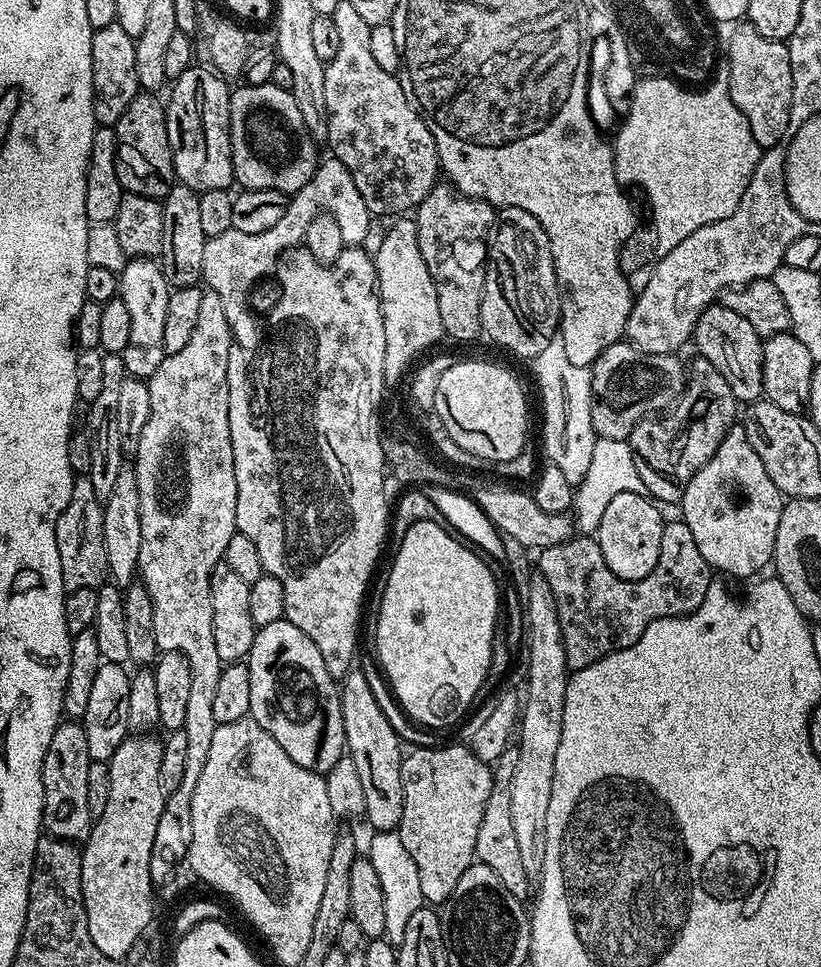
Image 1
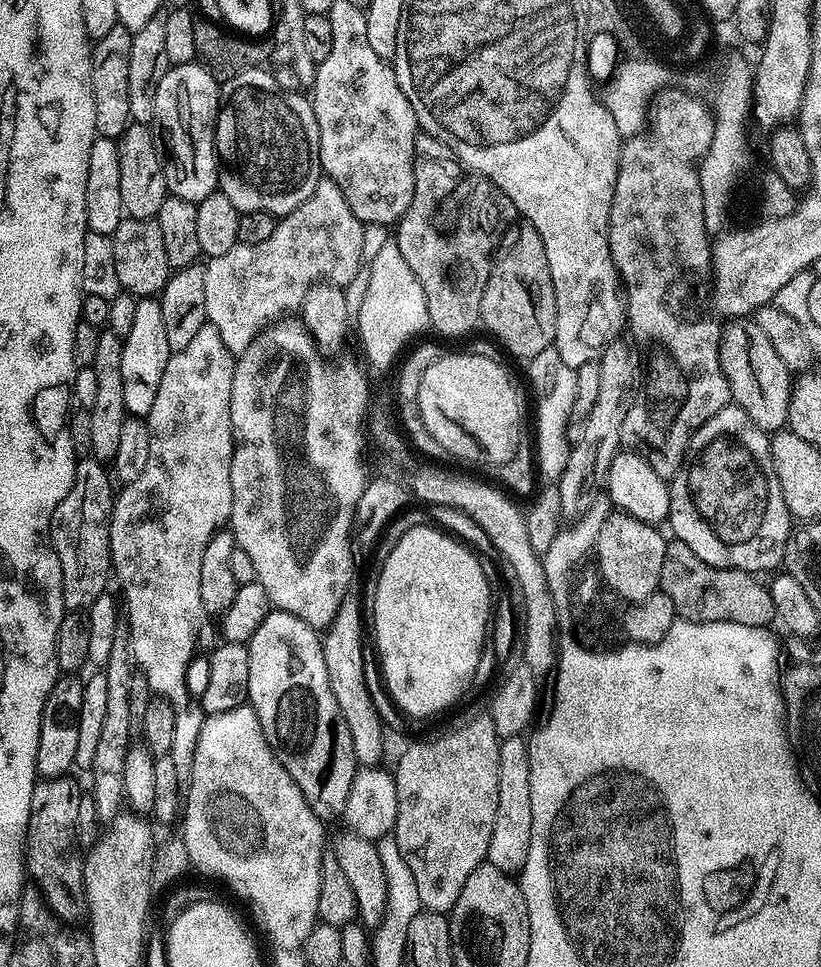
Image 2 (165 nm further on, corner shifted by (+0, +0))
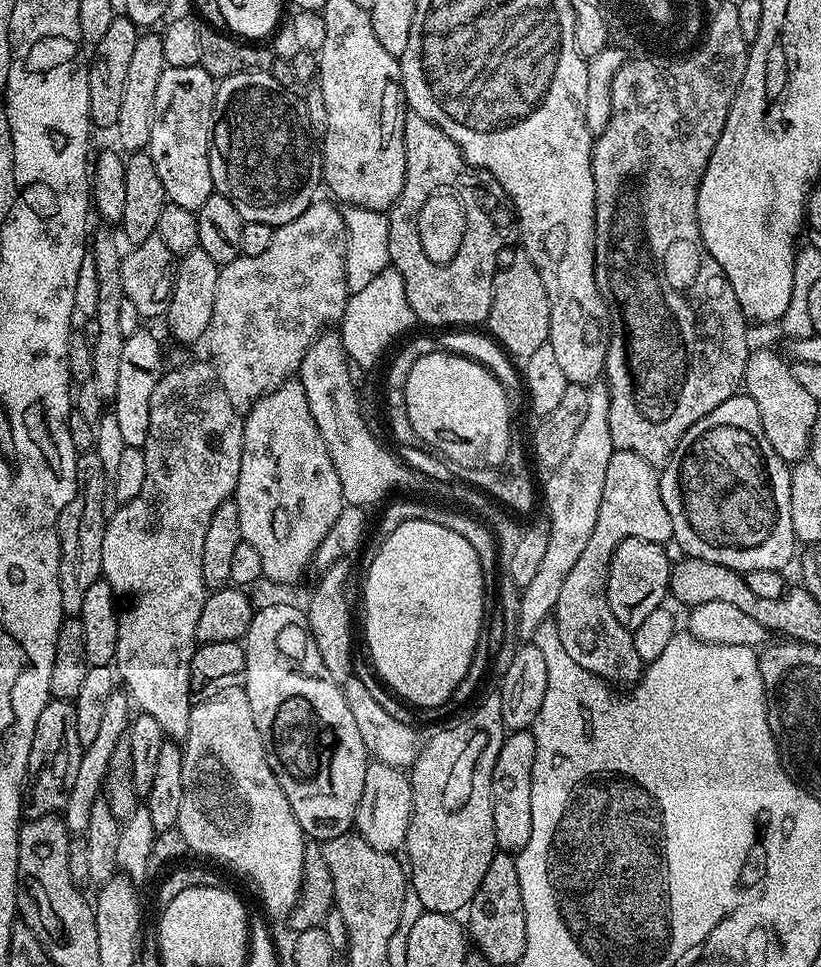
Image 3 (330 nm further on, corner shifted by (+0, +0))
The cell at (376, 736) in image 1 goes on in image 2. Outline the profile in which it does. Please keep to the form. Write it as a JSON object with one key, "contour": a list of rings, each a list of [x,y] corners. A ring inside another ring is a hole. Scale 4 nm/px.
{"contour":[[[355,594],[345,596],[332,625],[323,629],[320,645],[322,658],[326,658],[326,678],[330,678],[330,694],[334,694],[334,702],[338,702],[338,710],[342,710],[342,719],[346,721],[346,730],[350,730],[350,742],[354,742],[354,754],[357,765],[376,766],[384,756],[384,733],[386,727],[379,711],[374,706],[370,689],[366,684],[365,663],[363,661],[363,644],[366,616],[360,613],[360,600]]]}

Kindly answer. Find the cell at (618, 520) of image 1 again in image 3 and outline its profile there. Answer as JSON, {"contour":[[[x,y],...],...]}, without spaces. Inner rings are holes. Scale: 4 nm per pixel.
{"contour":[[[626,538],[614,550],[608,567],[606,599],[608,608],[623,628],[636,629],[669,599],[668,580],[672,577],[672,564],[664,551],[665,545],[642,538]]]}

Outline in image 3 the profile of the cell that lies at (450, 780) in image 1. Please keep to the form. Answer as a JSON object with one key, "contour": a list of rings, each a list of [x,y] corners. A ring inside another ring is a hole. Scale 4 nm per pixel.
{"contour":[[[492,690],[465,720],[434,733],[429,740],[427,737],[423,741],[420,753],[416,755],[415,762],[412,763],[412,813],[403,851],[408,852],[406,868],[410,873],[410,888],[417,892],[426,912],[437,912],[447,916],[463,913],[482,886],[482,878],[486,878],[490,862],[498,854],[494,838],[492,775],[494,762],[498,762],[498,750],[502,750],[505,735],[502,698],[499,691]]]}

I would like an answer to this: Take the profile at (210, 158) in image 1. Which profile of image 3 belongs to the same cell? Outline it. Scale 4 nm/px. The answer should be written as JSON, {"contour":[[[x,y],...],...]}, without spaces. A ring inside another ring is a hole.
{"contour":[[[199,66],[165,67],[162,78],[158,78],[158,94],[154,94],[154,122],[150,130],[147,154],[154,162],[154,170],[158,170],[158,178],[162,178],[162,190],[167,203],[186,206],[186,210],[194,213],[214,191],[208,152],[212,148],[212,121],[216,111],[217,87],[217,81],[213,80],[211,74]]]}

